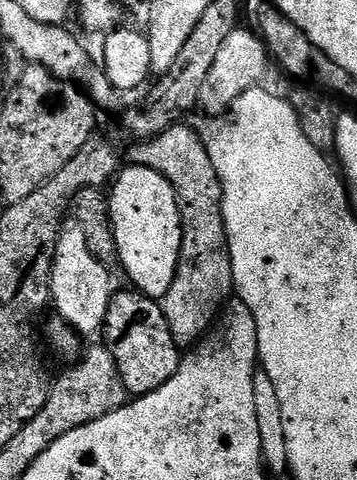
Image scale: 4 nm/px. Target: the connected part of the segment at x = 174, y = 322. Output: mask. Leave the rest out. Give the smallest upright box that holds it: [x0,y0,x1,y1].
[128,127,234,346]

